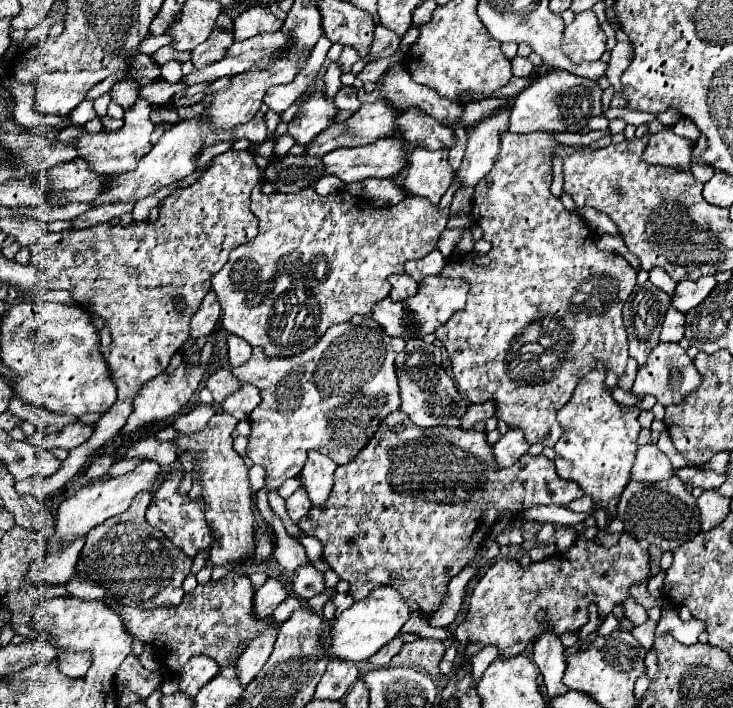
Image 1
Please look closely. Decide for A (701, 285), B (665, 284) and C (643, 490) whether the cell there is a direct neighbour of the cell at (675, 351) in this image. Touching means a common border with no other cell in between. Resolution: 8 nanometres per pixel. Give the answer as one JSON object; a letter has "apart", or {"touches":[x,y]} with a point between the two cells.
{"A":"apart","B":"apart","C":"apart"}

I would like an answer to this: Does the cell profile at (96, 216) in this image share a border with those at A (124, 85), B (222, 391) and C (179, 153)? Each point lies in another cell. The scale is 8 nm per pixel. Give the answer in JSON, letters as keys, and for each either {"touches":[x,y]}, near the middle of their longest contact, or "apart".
{"A":"apart","B":"apart","C":{"touches":[114,202]}}

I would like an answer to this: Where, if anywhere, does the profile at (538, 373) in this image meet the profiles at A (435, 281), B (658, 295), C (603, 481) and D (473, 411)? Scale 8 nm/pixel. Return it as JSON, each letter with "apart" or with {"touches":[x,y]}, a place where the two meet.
{"A":{"touches":[465,301]},"B":{"touches":[622,320]},"C":{"touches":[571,395]},"D":{"touches":[487,401]}}

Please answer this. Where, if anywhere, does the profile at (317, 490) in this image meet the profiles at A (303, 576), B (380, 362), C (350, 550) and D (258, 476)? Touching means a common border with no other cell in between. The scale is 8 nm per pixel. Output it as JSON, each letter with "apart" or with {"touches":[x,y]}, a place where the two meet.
{"A":"apart","B":{"touches":[320,453]},"C":{"touches":[330,490]},"D":"apart"}

